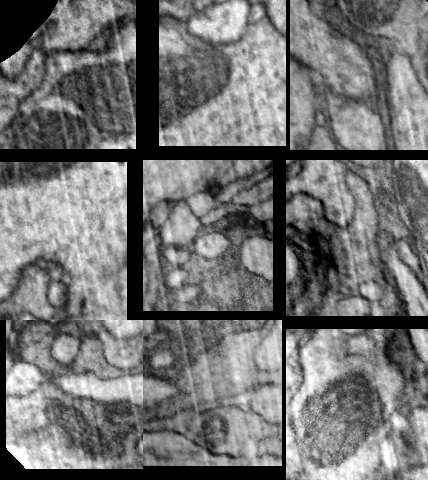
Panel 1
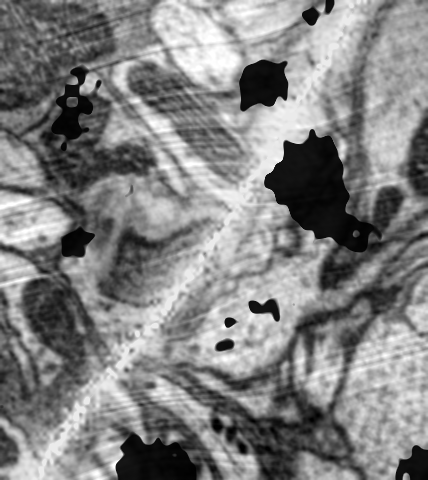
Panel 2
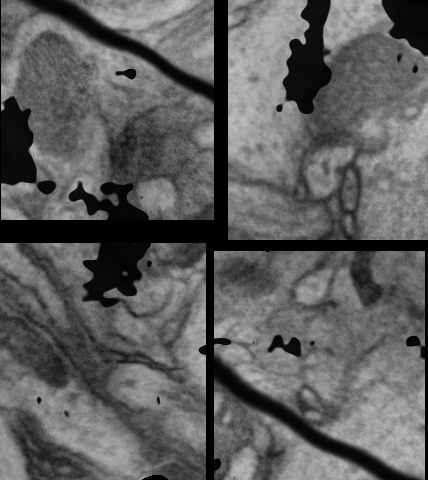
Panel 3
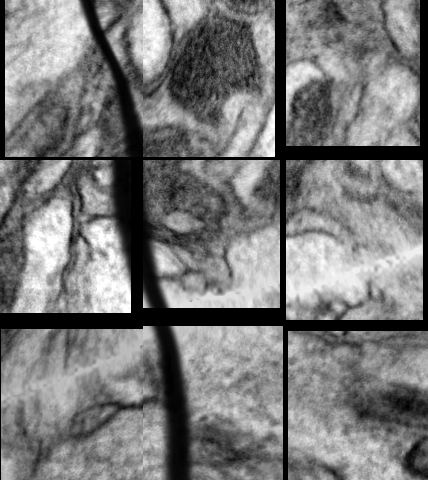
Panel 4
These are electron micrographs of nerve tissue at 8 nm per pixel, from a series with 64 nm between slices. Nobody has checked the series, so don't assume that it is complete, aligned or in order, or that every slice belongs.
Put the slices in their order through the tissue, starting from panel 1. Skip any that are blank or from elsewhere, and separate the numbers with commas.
1, 3, 4, 2

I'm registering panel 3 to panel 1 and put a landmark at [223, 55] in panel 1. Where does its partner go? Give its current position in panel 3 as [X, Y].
[314, 142]

